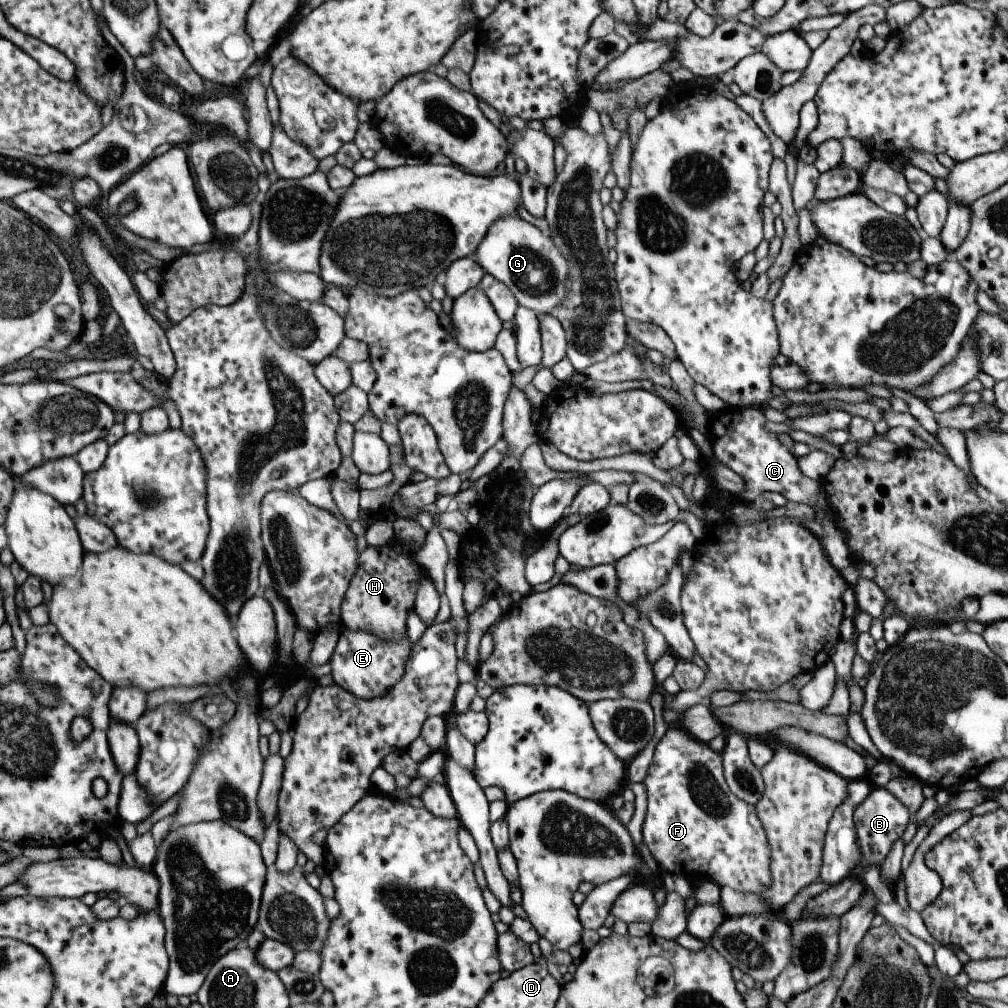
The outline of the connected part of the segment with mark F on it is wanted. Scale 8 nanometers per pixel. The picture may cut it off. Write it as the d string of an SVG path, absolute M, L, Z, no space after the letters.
M670 725L664 732L664 735L658 740L654 746L651 763L647 770L647 776L642 781L646 788L646 811L641 825L642 842L647 846L649 854L656 862L656 866L660 873L672 872L682 876L687 881L709 880L719 887L728 886L730 889L744 892L762 894L762 891L770 885L771 875L769 870L770 863L770 846L766 841L763 825L755 812L754 805L749 805L745 801L738 799L729 789L725 782L722 771L721 755L717 751L711 750L705 743L691 738L679 726Z

